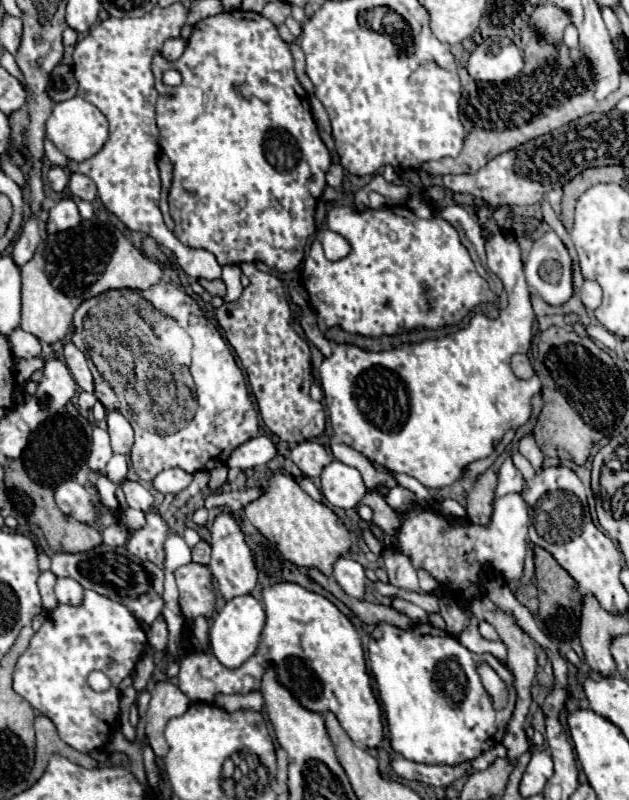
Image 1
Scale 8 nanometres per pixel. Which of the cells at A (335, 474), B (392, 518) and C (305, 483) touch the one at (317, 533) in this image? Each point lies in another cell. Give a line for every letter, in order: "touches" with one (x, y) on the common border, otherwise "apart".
A: touches (329, 505)
B: apart
C: touches (305, 491)

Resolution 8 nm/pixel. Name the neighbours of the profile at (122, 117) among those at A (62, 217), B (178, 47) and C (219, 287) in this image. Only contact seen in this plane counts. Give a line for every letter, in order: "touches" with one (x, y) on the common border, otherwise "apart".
A: apart
B: touches (167, 39)
C: touches (208, 279)

